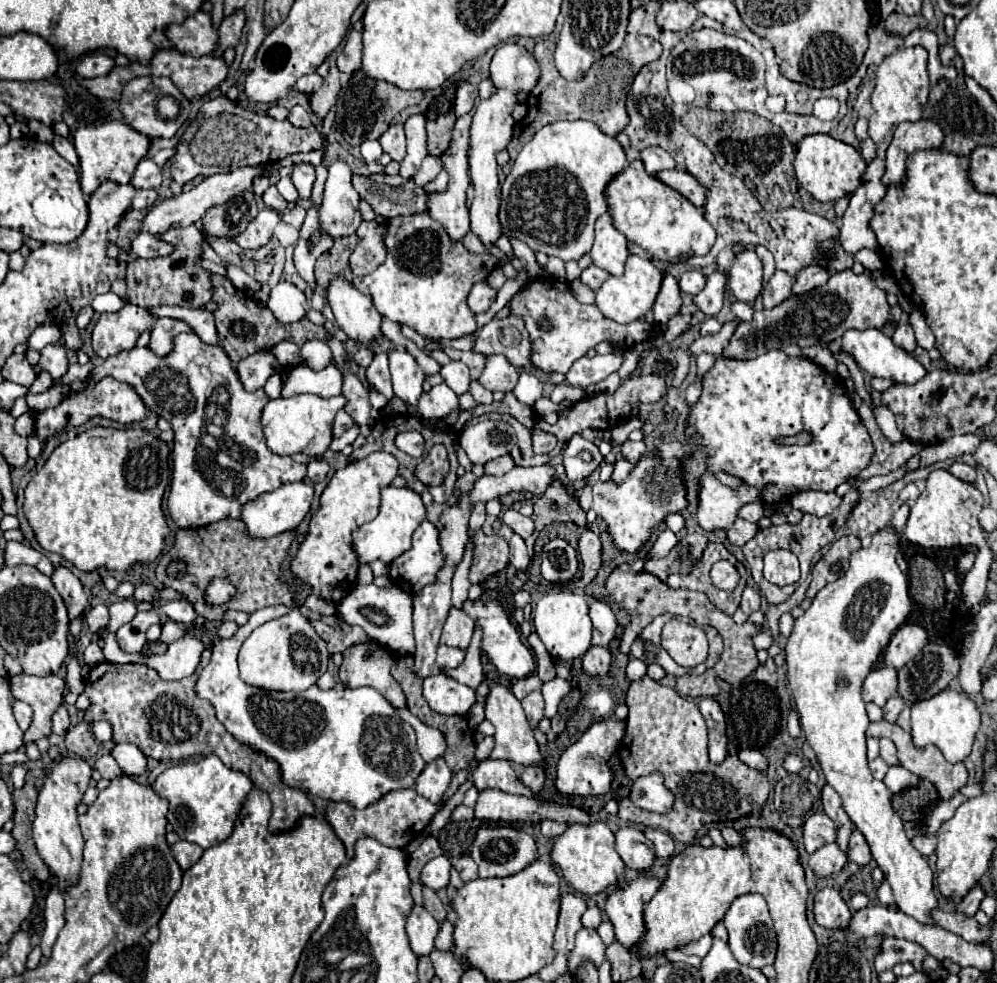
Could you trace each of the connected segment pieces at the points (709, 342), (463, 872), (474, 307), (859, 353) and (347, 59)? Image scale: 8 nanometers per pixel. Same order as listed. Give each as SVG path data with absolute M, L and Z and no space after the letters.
M737 321L725 323L723 329L717 335L709 335L709 337L699 337L689 345L689 353L691 355L701 355L701 353L709 353L709 355L719 355L723 351L723 347L727 345L727 339L731 337L731 331L735 331Z
M461 855L455 863L453 863L453 867L459 871L459 875L461 875L461 879L467 883L467 881L471 881L471 879L477 879L477 865L475 865L475 861L471 859L471 855Z
M481 281L481 283L475 283L475 287L471 289L467 297L467 305L475 315L479 315L489 311L489 305L495 301L495 297L497 297L497 291L491 289L485 281Z
M867 329L867 331L847 331L843 335L843 349L853 355L853 359L857 361L857 365L867 371L873 377L883 377L883 379L893 379L895 383L901 385L913 385L919 379L923 379L923 375L927 373L923 369L923 365L913 357L913 353L907 353L901 347L895 347L893 341L883 335L879 329Z
M357 23L357 25L351 29L351 33L347 35L345 47L343 47L341 55L337 57L337 67L339 67L339 71L351 73L351 71L361 69L361 53L363 53L361 33L363 33L363 27Z

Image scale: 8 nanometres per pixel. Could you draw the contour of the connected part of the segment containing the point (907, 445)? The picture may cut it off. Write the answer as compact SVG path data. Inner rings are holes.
M863 403L859 409L857 409L869 437L871 437L871 443L875 447L875 453L871 457L871 463L859 473L859 479L869 479L873 475L885 475L901 465L907 463L907 459L911 459L913 455L919 453L919 449L923 449L923 445L919 443L911 443L911 441L903 441L899 445L891 445L883 433L879 431L877 423L875 423L875 417L873 417L873 411L869 409L867 403Z

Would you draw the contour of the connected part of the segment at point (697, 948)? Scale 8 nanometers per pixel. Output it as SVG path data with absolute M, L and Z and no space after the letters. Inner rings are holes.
M711 935L707 937L707 943L687 943L685 947L679 947L685 955L697 955L697 957L705 957L707 951L711 949Z

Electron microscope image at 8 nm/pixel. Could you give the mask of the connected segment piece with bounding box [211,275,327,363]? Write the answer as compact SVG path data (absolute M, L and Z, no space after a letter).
M211 275L211 285L213 285L213 301L217 303L217 309L213 311L217 337L221 341L221 347L225 349L225 353L229 355L229 359L233 363L239 363L241 359L245 359L247 355L253 355L257 351L265 351L283 339L291 339L297 345L303 345L309 339L325 341L325 337L327 337L325 327L317 327L309 319L299 319L291 325L279 323L267 307L259 305L253 297L235 289L227 277Z

